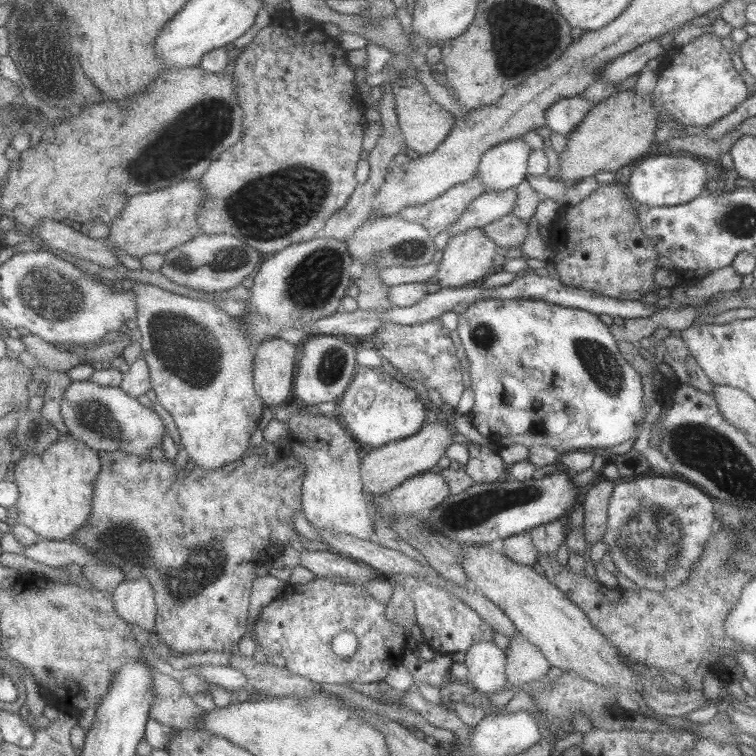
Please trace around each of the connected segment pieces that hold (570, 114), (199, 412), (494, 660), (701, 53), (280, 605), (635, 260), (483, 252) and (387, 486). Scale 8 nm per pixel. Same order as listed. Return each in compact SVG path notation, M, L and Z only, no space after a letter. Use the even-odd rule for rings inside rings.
M579 95L560 99L545 110L545 126L554 133L569 136L592 107L591 102Z
M135 281L133 283L133 290L136 292L138 298L138 317L136 318L138 329L142 334L142 352L146 358L148 367L150 368L150 381L152 382L152 389L155 391L157 400L164 407L166 411L172 416L174 424L178 428L181 442L186 447L186 451L197 467L203 467L207 470L218 469L242 459L248 448L251 446L251 436L256 431L261 418L263 418L263 410L265 410L264 400L261 398L260 393L257 392L254 370L256 357L253 357L253 348L251 348L250 336L244 331L246 322L243 318L231 316L213 301L203 299L191 298L185 294L177 294L171 290L163 290L159 286L154 286L149 283L143 284Z
M491 641L478 642L464 652L467 669L466 684L483 694L492 694L507 688L504 673L505 653Z
M702 32L684 46L673 46L666 63L657 70L657 82L649 94L651 102L684 126L711 126L723 119L749 94L745 82L733 69L730 54L712 32Z
M317 577L306 584L288 585L278 598L261 613L255 625L257 640L266 659L279 654L285 659L285 666L315 683L347 686L349 683L371 684L384 682L393 667L403 664L401 656L407 646L407 636L399 624L388 620L387 605L372 596L363 585L339 584L329 577ZM339 632L353 632L359 637L358 651L351 657L341 658L332 648L331 641Z
M615 178L611 186L598 184L589 196L573 207L560 204L548 228L546 243L552 252L550 261L561 284L621 300L640 300L641 296L656 288L653 273L658 267L659 254L651 239L643 234L632 204L625 188Z
M470 228L454 234L449 237L444 247L433 281L439 281L440 287L445 286L447 288L457 288L473 282L476 283L480 278L492 272L493 256L499 250L496 244L484 233L483 229Z
M432 419L429 424L424 424L419 431L408 436L407 439L393 441L379 448L372 448L362 462L364 489L367 493L375 495L389 493L405 479L435 470L437 460L444 455L445 449L452 443L453 432L448 422L442 419Z

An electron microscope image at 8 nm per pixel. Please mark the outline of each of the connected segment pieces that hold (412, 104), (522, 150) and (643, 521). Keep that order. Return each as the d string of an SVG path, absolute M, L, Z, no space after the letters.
M402 76L393 84L393 94L395 94L396 110L406 147L419 155L436 151L456 125L456 119L447 109L432 100L431 94L416 77Z
M518 138L489 148L481 155L476 172L484 191L515 188L523 179L531 148Z
M651 472L651 475L641 478L619 479L615 481L608 502L606 529L601 542L606 545L606 554L621 575L635 583L636 587L659 594L685 582L697 566L697 560L703 554L705 542L710 539L713 526L716 525L713 520L712 506L713 499L705 496L705 493L695 485L671 479L669 476Z

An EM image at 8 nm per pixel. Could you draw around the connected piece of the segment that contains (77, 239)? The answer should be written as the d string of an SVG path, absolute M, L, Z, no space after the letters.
M45 219L37 232L46 243L80 259L107 268L122 265L112 249L108 247L107 239L95 240L83 234L81 230L72 228L69 221Z

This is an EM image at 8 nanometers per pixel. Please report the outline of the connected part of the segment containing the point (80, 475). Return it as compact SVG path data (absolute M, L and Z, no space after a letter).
M61 433L56 443L53 443L42 455L27 453L14 468L14 478L20 490L20 497L15 506L20 523L31 528L39 538L63 541L69 541L71 535L78 533L86 525L89 515L92 514L96 476L103 468L100 451L91 448L70 433Z

